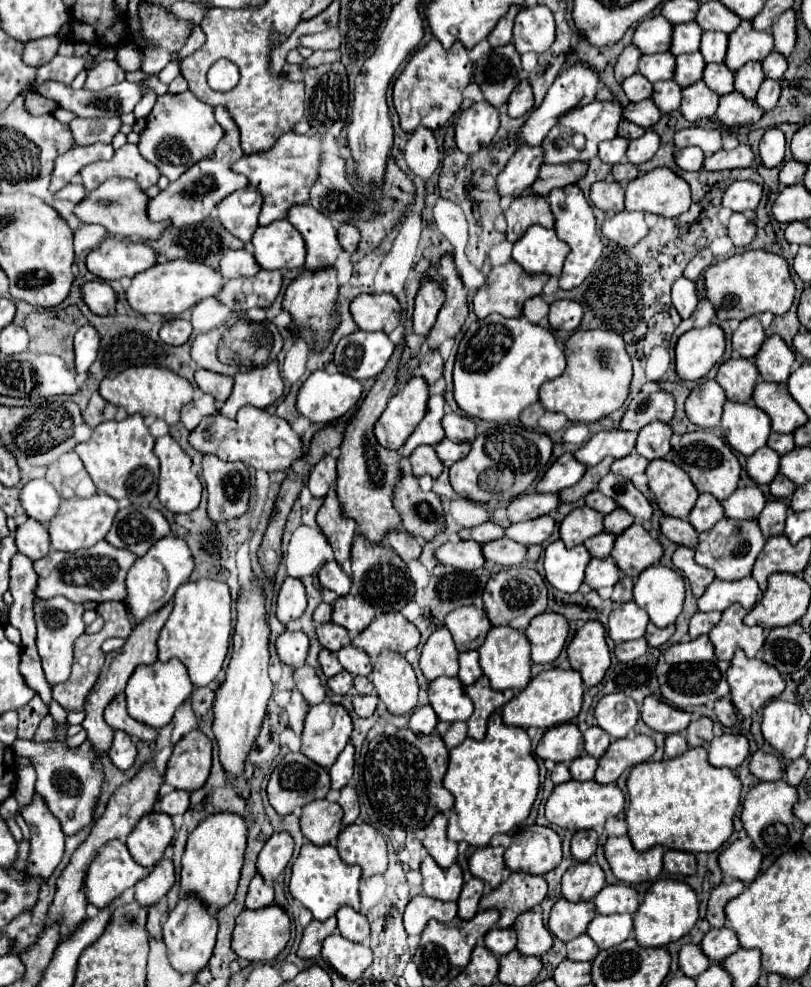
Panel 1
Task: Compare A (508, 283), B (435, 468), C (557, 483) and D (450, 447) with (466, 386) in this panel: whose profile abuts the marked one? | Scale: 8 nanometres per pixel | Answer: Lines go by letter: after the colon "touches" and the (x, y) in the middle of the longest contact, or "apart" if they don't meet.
A: touches (500, 314)
B: apart
C: apart
D: apart

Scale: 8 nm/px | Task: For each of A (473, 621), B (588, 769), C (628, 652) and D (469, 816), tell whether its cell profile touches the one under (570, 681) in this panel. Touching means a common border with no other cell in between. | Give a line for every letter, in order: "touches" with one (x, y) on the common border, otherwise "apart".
A: apart
B: apart
C: apart
D: touches (510, 724)

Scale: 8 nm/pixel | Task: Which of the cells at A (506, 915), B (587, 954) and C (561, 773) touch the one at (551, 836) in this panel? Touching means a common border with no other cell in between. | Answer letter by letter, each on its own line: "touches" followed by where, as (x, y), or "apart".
A: touches (526, 872)
B: apart
C: apart

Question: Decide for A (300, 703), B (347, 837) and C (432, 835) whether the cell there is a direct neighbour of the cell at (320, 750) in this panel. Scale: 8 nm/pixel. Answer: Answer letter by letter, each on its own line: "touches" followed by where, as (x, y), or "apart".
A: touches (304, 720)
B: apart
C: apart

